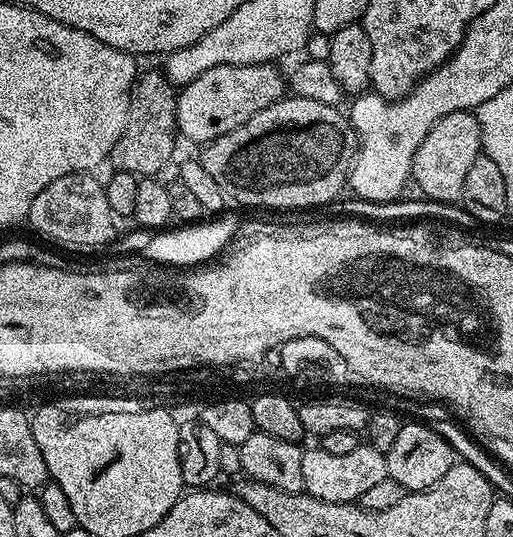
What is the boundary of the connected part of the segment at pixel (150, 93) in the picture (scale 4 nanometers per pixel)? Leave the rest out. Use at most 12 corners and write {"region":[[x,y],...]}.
{"region":[[141,72],[110,165],[156,177],[178,142],[177,90]]}

